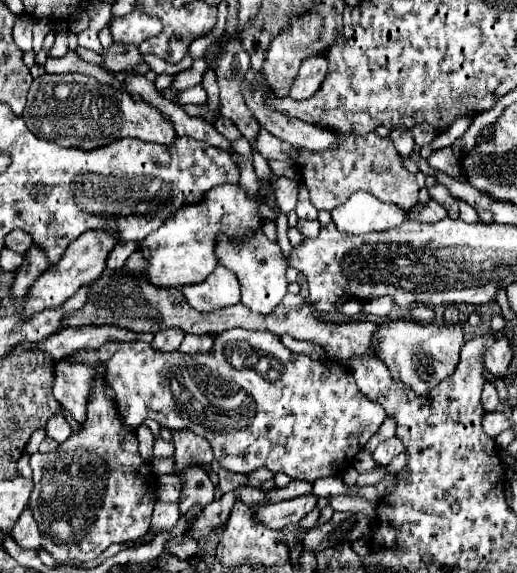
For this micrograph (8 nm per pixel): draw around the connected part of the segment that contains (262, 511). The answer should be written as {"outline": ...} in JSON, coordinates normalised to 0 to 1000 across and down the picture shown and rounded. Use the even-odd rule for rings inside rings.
{"outline":[[[602,859],[594,866],[578,866],[540,880],[509,880],[489,890],[489,904],[497,904],[497,911],[505,914],[516,914],[520,921],[551,921],[559,914],[574,918],[578,908],[609,887],[609,880],[613,866]]]}

